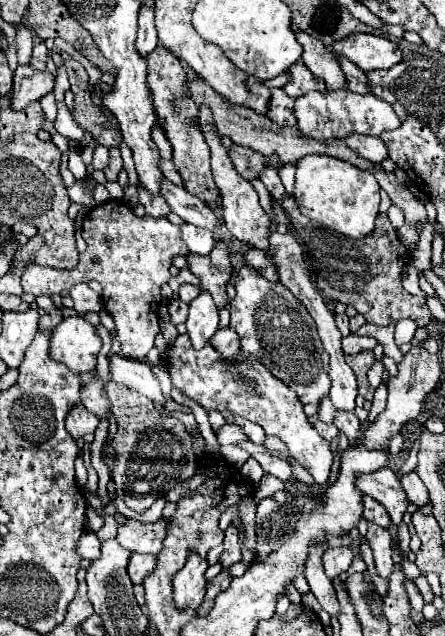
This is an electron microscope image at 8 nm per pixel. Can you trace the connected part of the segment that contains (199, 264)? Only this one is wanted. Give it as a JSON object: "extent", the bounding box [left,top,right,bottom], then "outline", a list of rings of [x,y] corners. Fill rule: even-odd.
{"extent":[187,242,233,310],"outline":[[[217,242],[209,258],[197,258],[195,254],[189,254],[187,258],[189,258],[189,270],[199,278],[199,288],[213,296],[219,310],[227,308],[229,298],[225,292],[225,284],[231,278],[233,270],[227,246],[223,242]]]}

